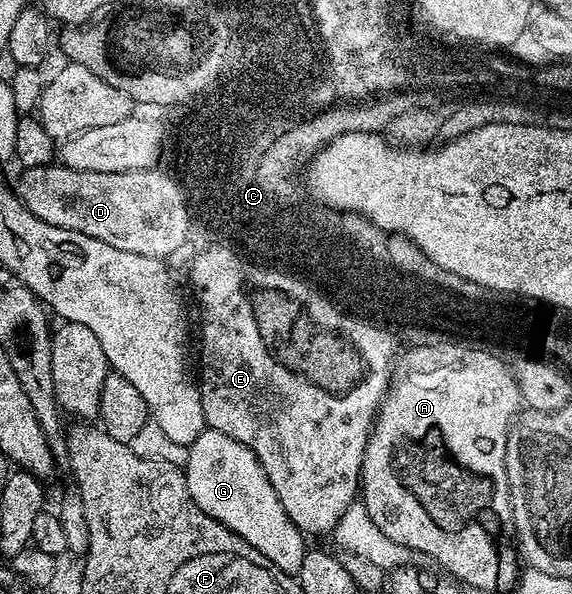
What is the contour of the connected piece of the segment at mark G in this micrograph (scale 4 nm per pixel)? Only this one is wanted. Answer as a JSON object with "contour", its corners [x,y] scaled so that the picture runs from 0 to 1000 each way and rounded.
{"contour":[[[371,722],[344,734],[327,758],[323,803],[330,835],[337,835],[344,855],[449,923],[495,966],[521,968],[538,914],[530,914],[530,894],[516,887],[498,855],[491,855],[491,842],[484,842],[484,828],[477,828],[477,815],[470,815],[470,801],[463,801],[463,788],[456,788],[446,763],[407,741],[407,734]]]}

